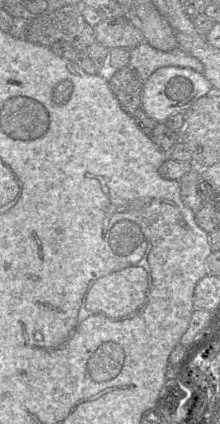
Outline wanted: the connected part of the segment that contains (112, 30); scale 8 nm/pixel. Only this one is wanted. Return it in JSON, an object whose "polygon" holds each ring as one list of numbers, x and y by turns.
{"polygon":[[102,18,93,29,95,42,106,49,131,50,144,42,140,31,125,18]]}

